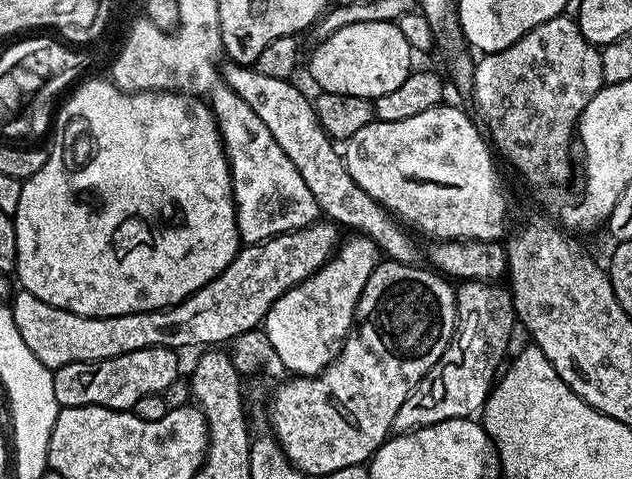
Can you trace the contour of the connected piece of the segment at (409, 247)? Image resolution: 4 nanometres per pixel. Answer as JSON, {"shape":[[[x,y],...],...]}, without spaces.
{"shape":[[[233,62],[226,66],[220,68],[222,77],[266,124],[276,143],[286,152],[291,163],[295,164],[299,175],[315,196],[322,214],[342,228],[345,226],[353,229],[349,231],[371,238],[388,260],[404,265],[418,264],[421,258],[416,243],[405,233],[407,231],[398,220],[384,206],[371,199],[351,178],[342,152],[335,146],[333,139],[323,132],[314,113],[312,100],[305,97],[292,80],[270,78],[252,66]]]}

